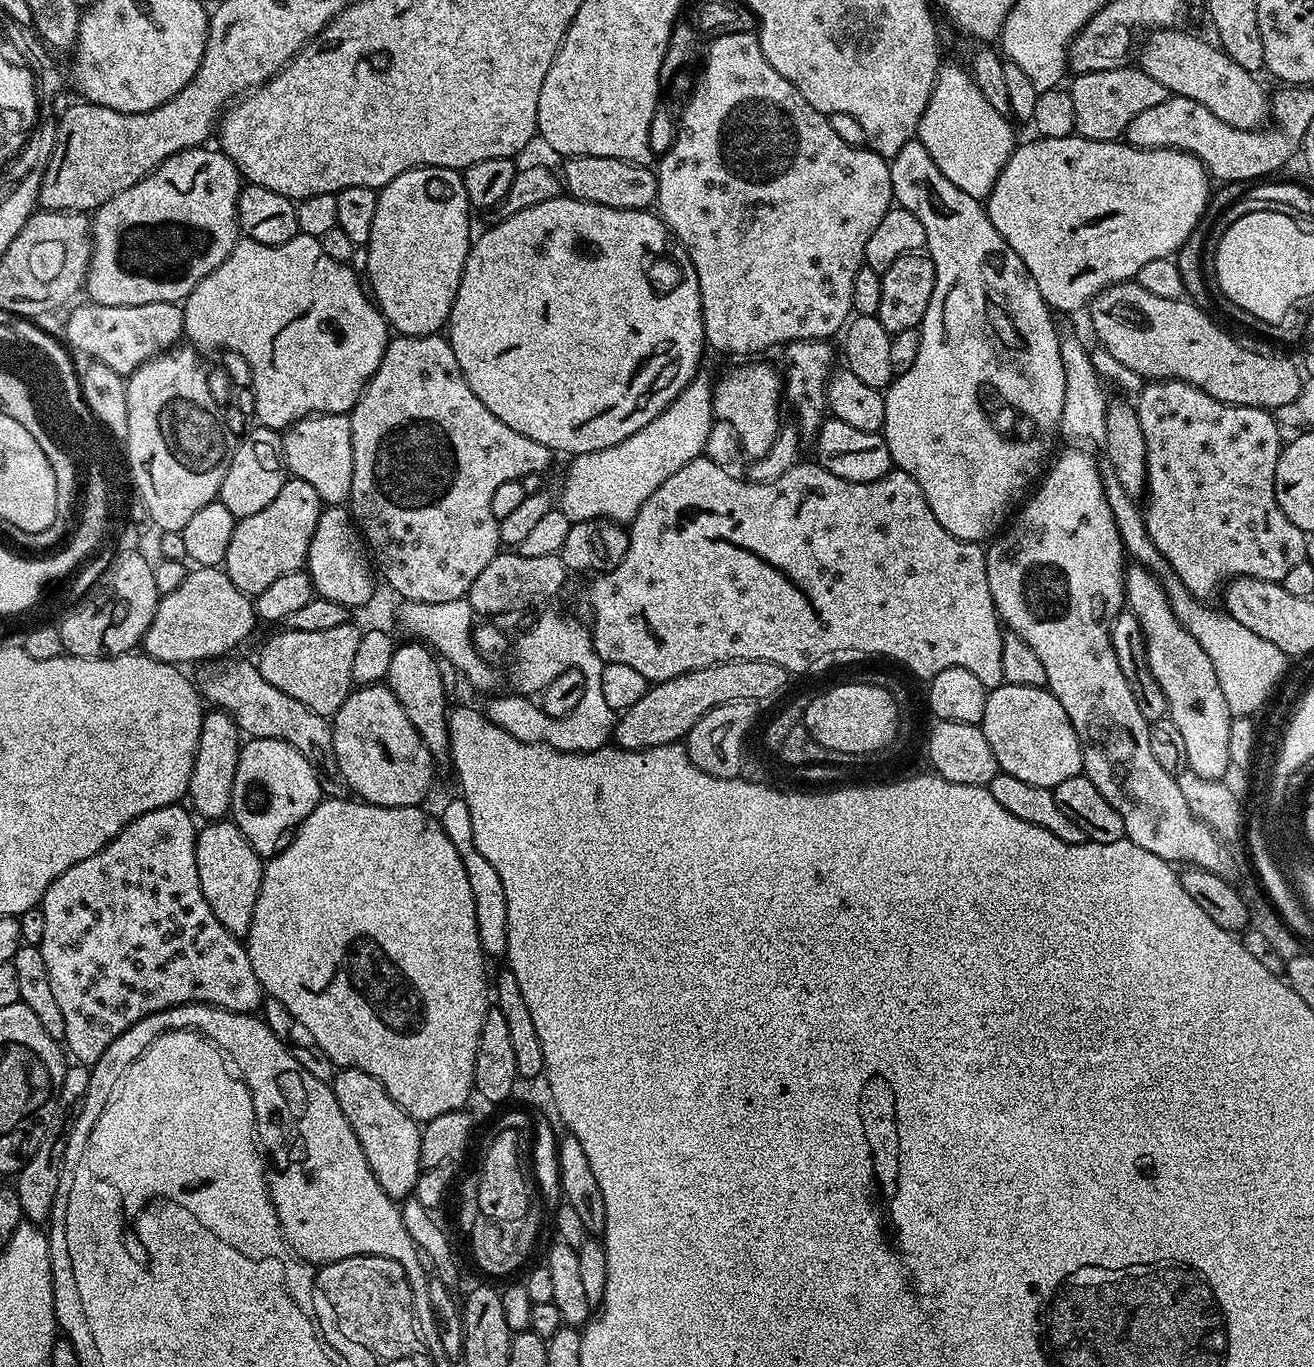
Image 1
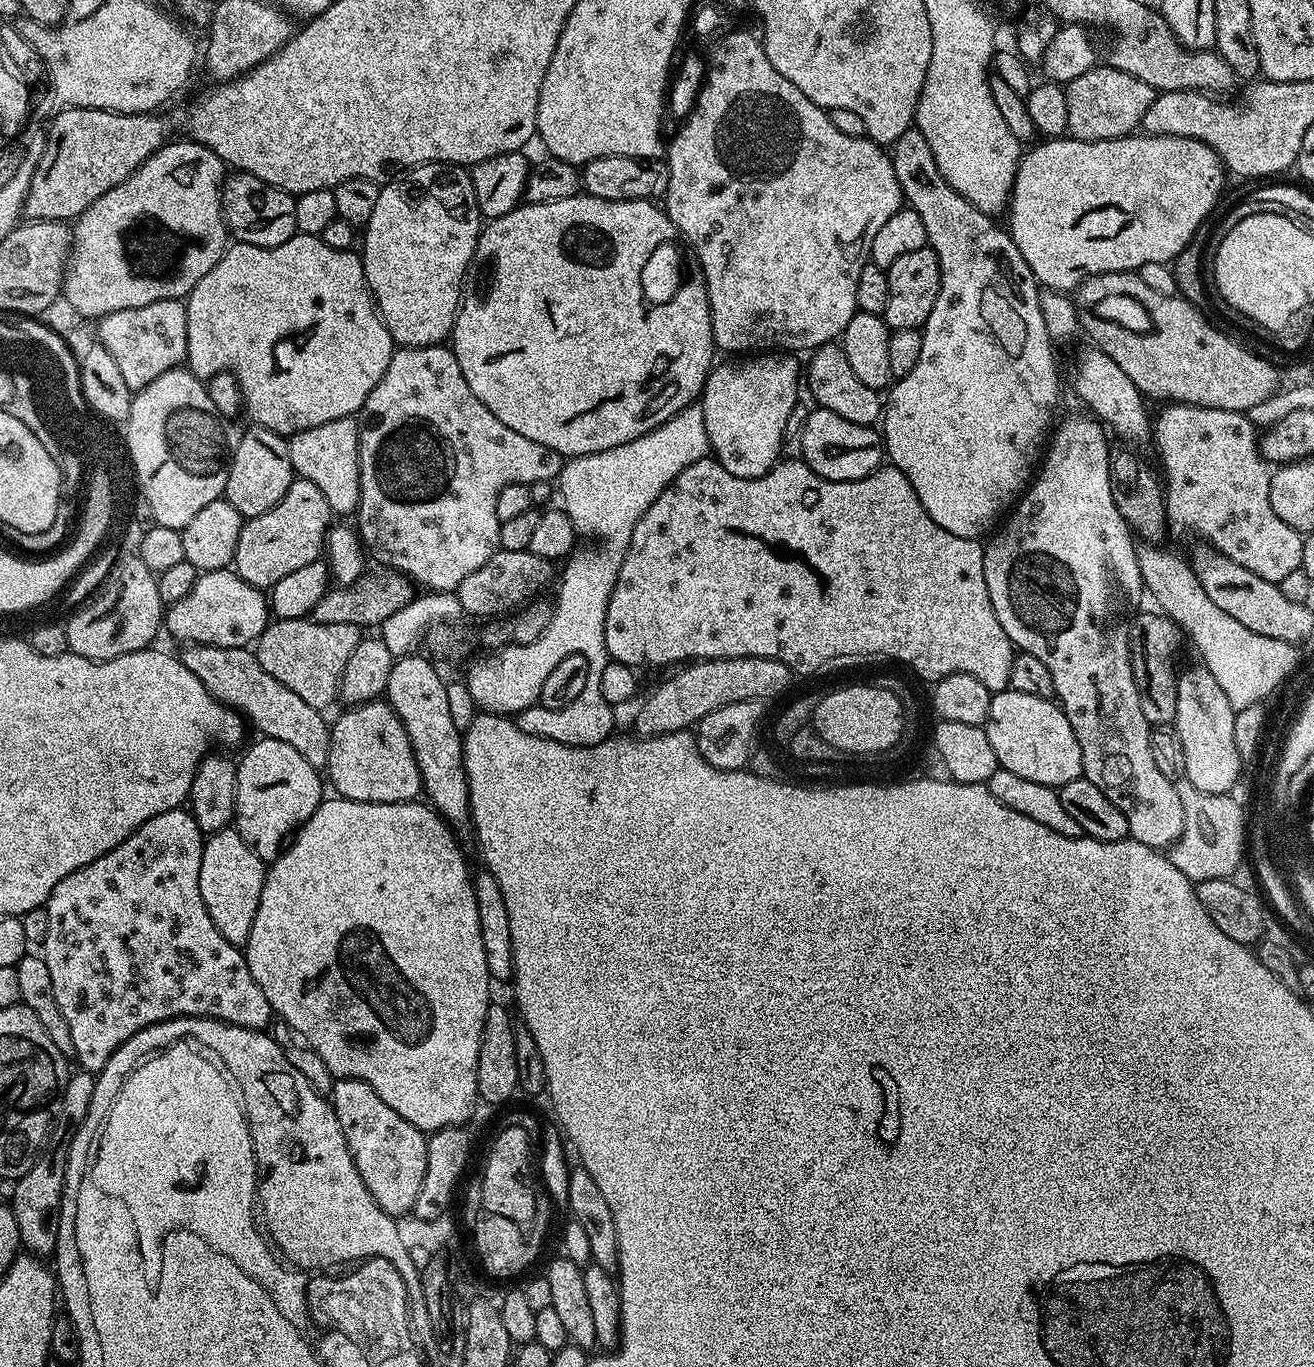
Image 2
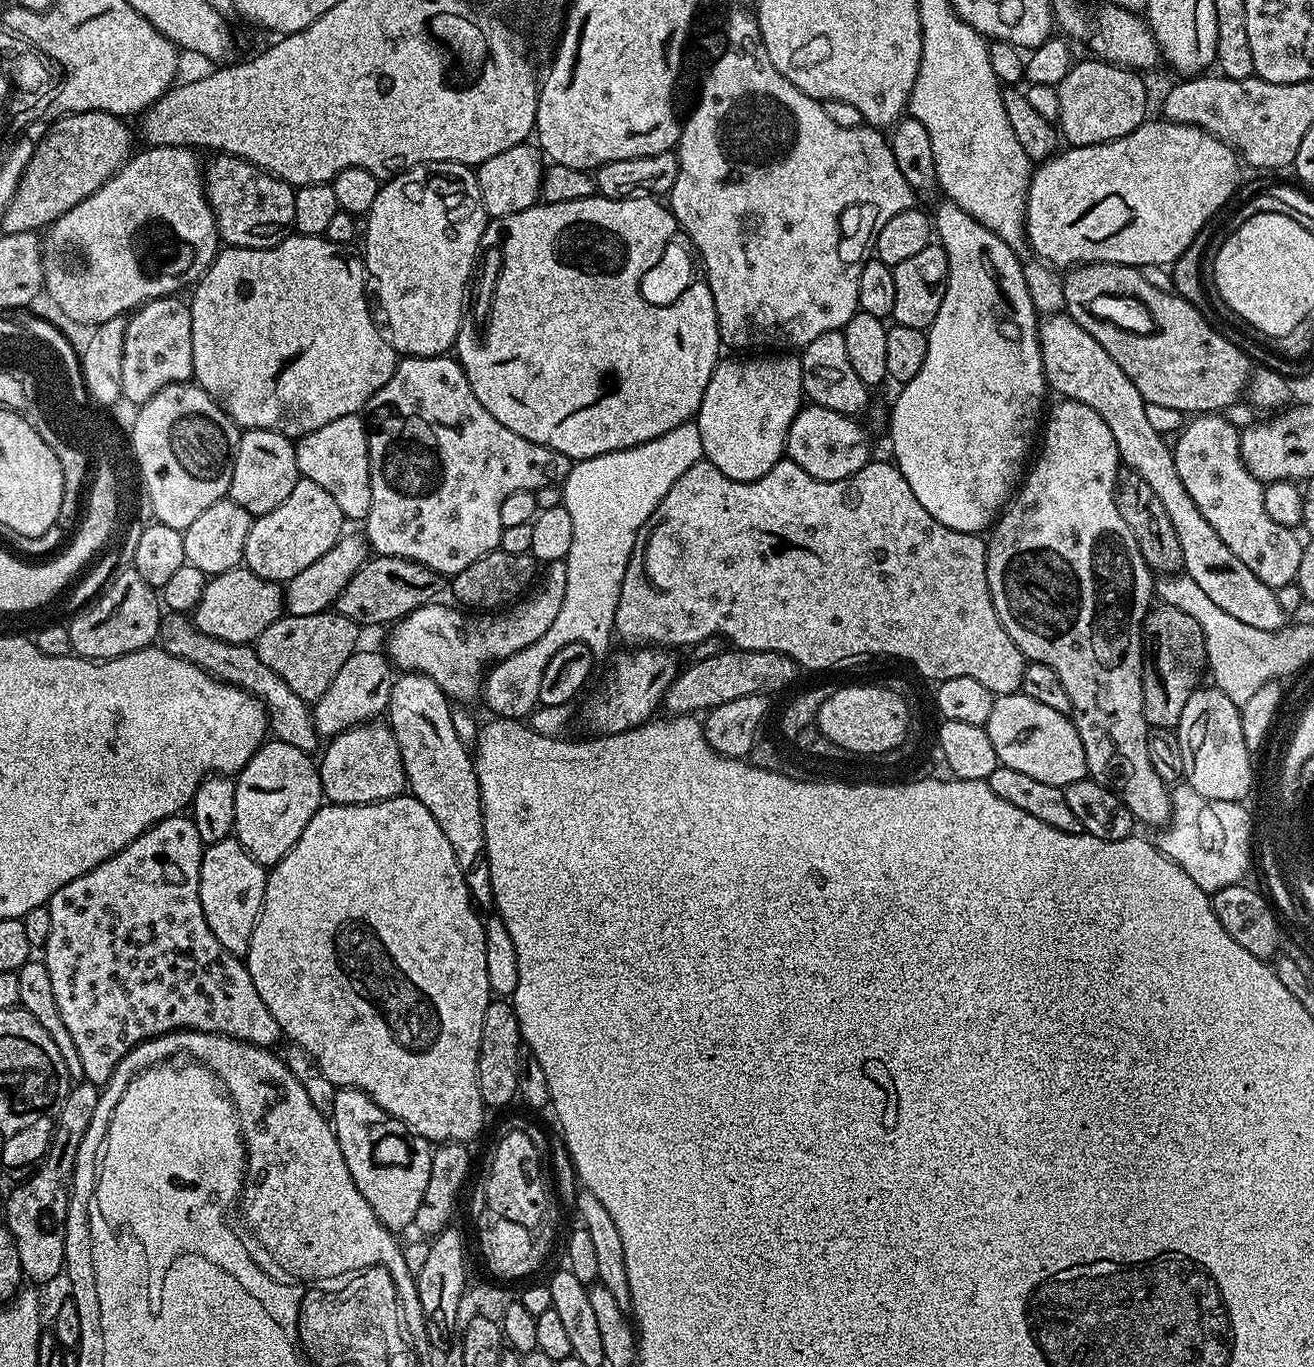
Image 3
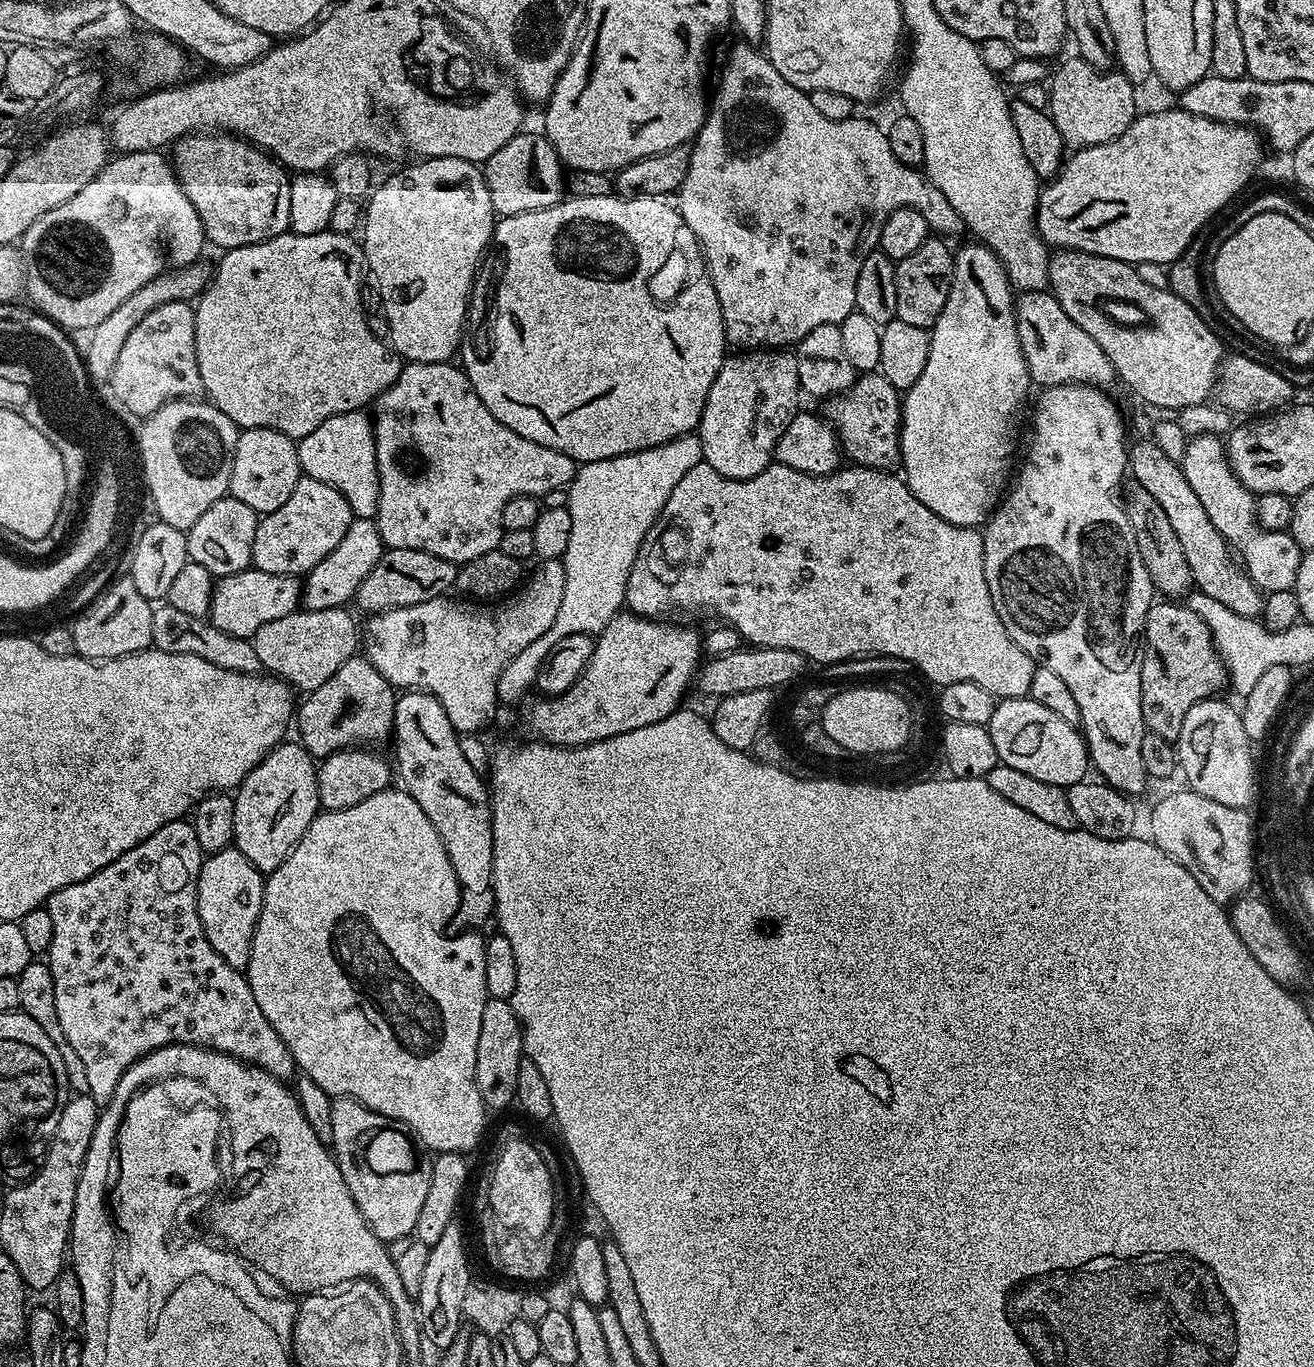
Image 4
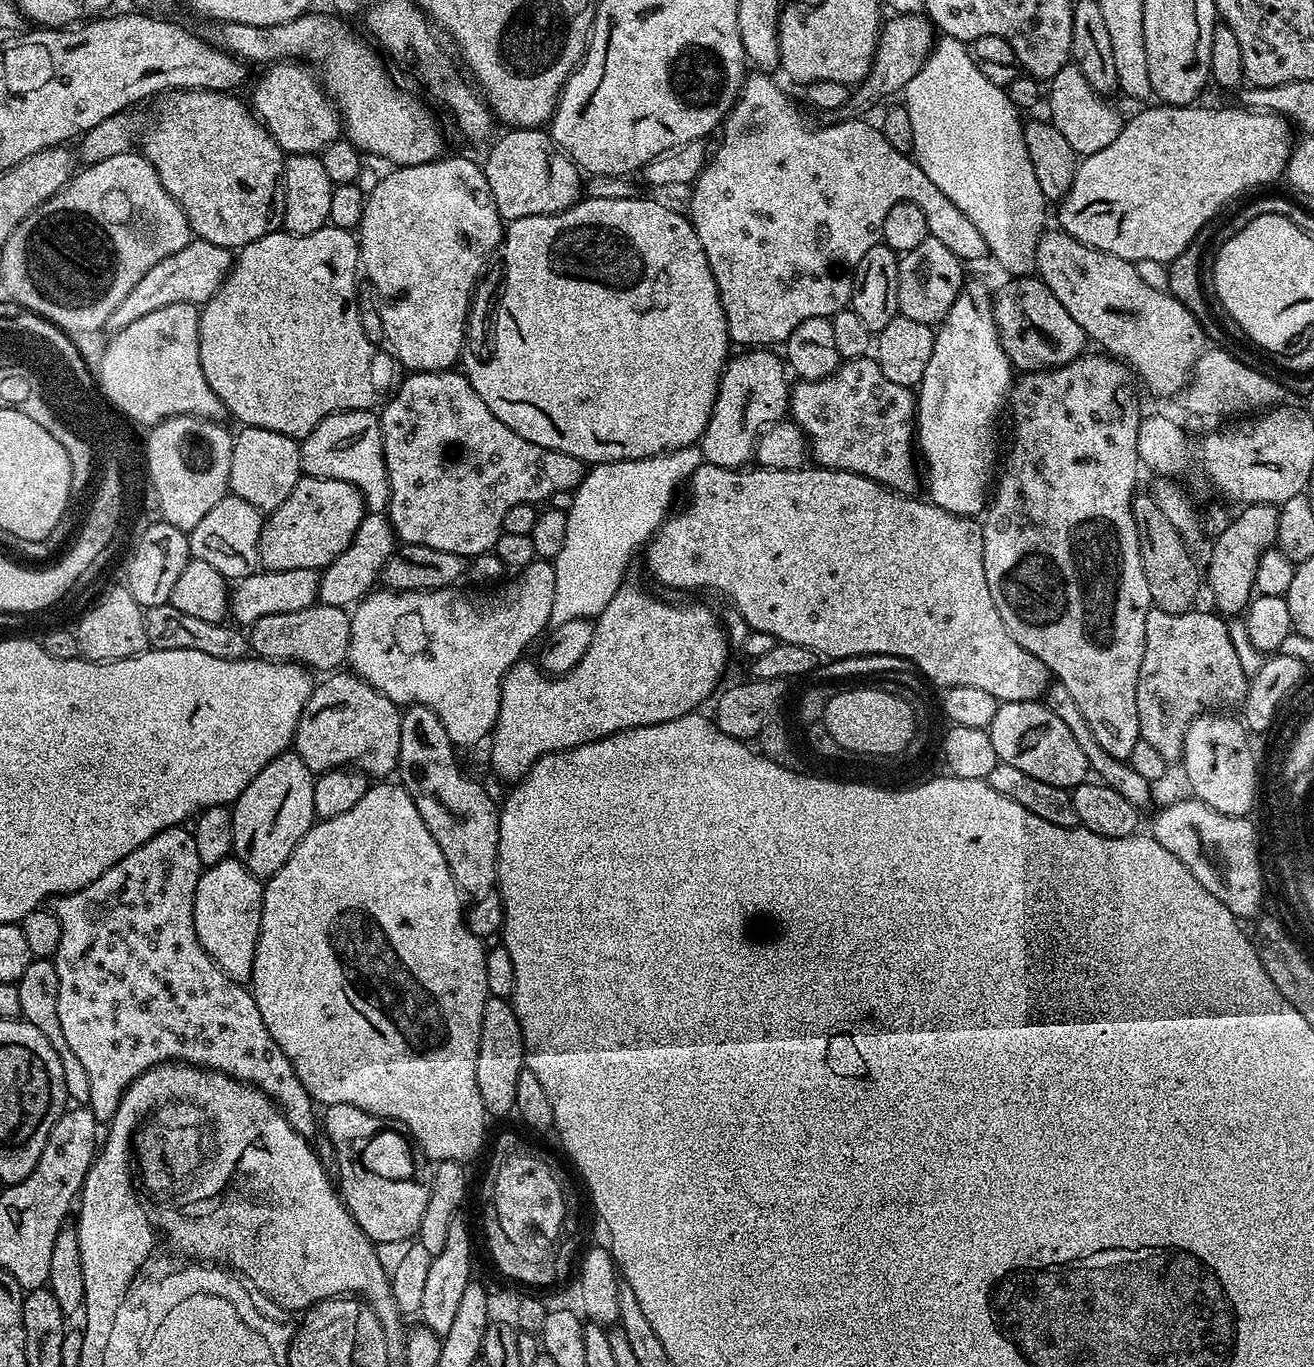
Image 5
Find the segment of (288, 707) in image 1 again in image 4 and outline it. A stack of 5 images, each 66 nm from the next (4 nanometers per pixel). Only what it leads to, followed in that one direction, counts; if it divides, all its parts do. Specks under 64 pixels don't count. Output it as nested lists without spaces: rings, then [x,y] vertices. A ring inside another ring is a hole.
[[[166,602],[153,607],[150,634],[152,635],[152,648],[157,652],[194,654],[198,658],[206,658],[206,662],[214,662],[214,666],[222,666],[222,670],[255,673],[261,671],[258,654],[254,654],[251,639],[226,634],[222,630],[218,630],[212,624],[211,619],[185,614],[182,610],[174,610],[174,606],[170,606]]]

